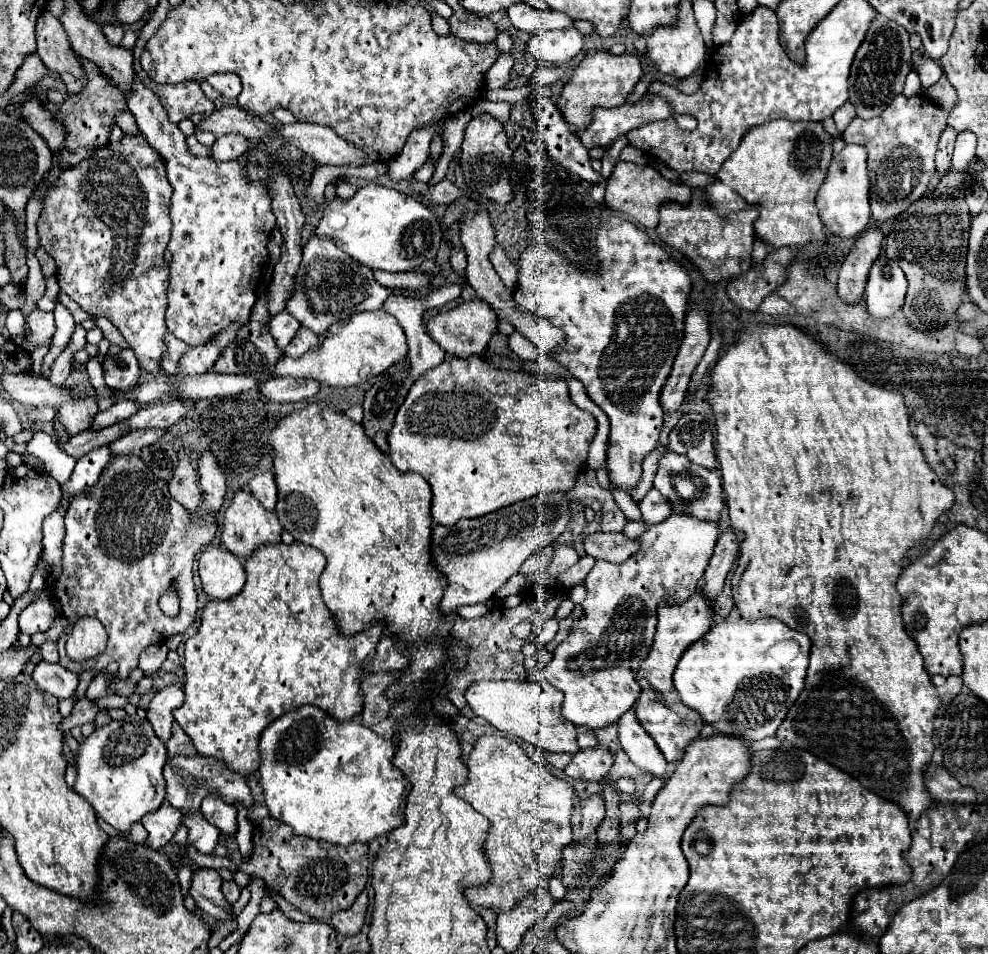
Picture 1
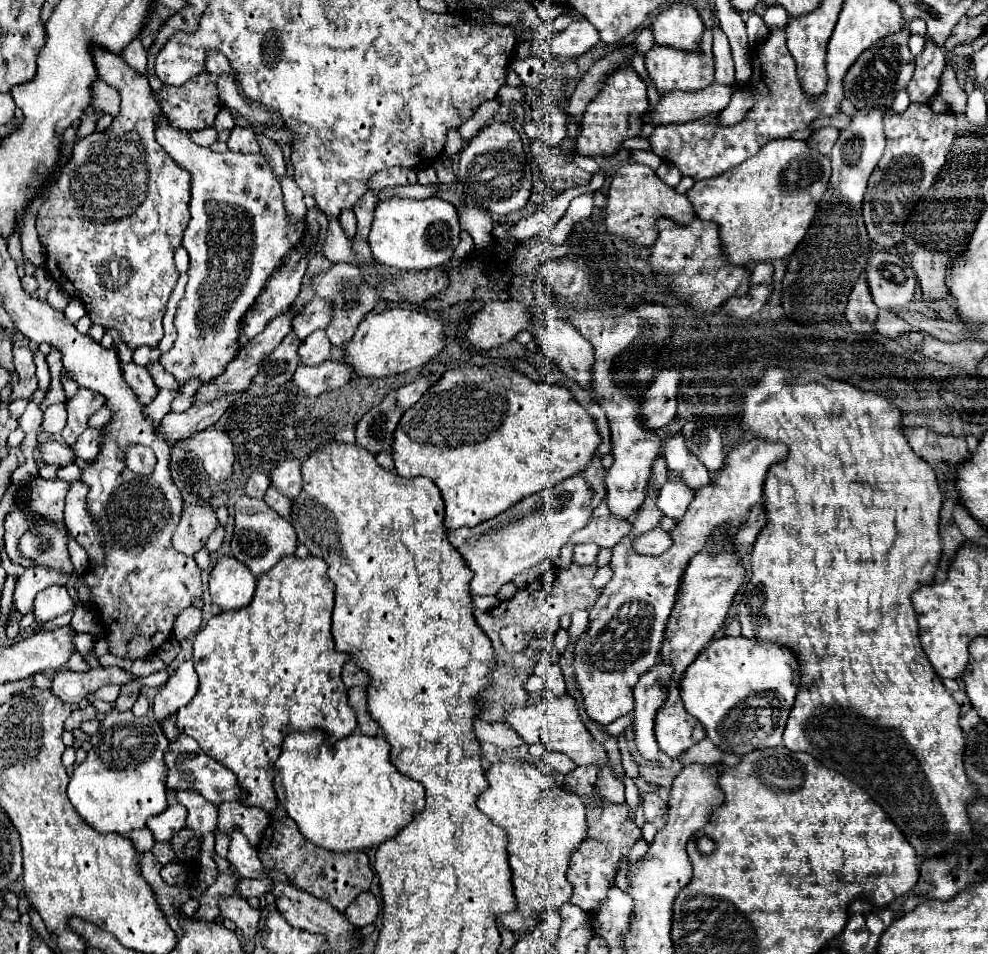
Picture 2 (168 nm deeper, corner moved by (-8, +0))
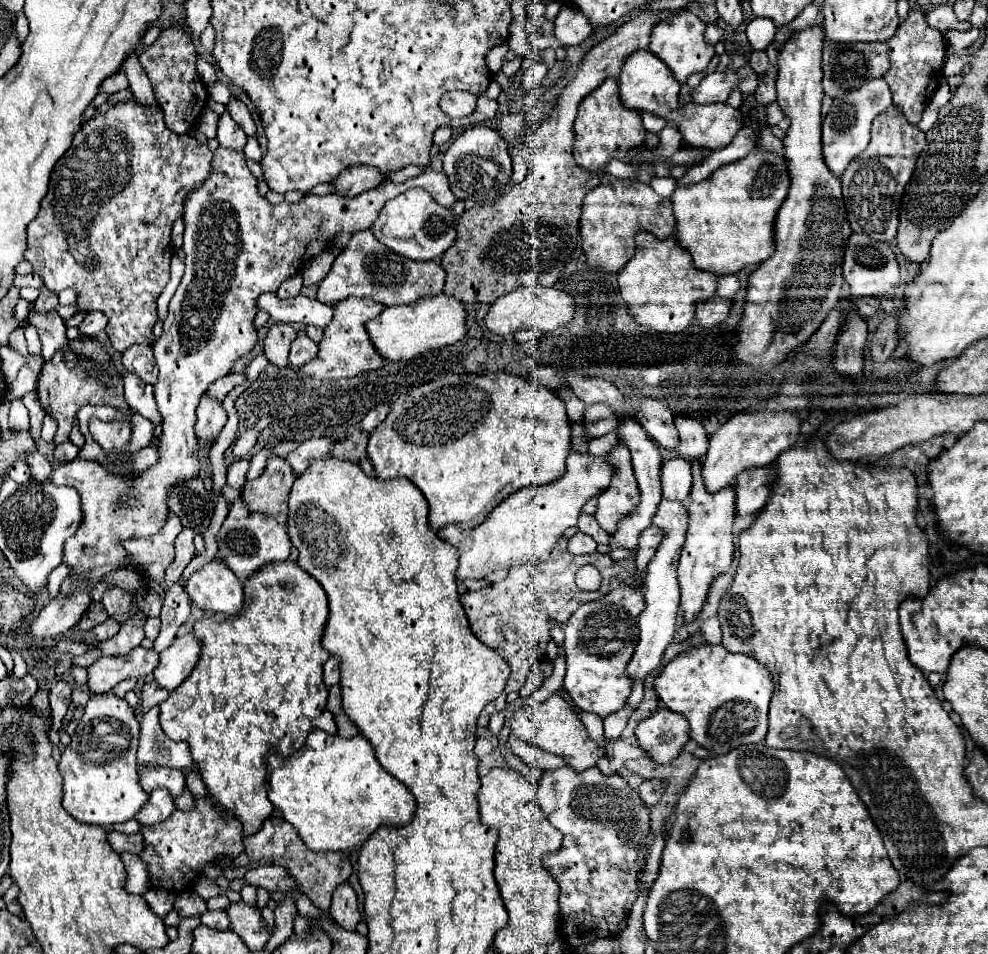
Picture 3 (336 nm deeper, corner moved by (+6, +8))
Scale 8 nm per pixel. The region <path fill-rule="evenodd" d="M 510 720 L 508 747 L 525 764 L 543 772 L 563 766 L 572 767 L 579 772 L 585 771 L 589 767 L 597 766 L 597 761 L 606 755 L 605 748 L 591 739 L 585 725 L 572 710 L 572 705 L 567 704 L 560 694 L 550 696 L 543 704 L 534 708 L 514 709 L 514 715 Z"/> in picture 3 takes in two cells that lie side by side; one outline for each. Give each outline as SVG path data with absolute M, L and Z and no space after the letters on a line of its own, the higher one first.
M555 694L547 698L543 704L526 708L514 709L514 715L510 719L510 731L521 739L537 745L544 751L565 758L566 766L575 771L585 771L589 767L597 766L597 761L606 755L604 747L595 743L581 723L578 715L572 710L572 705L567 704L565 698Z
M512 732L508 736L507 745L525 764L541 769L543 772L566 766L565 758L544 751L544 749L533 745L533 743L528 743L528 741L521 739L521 737Z

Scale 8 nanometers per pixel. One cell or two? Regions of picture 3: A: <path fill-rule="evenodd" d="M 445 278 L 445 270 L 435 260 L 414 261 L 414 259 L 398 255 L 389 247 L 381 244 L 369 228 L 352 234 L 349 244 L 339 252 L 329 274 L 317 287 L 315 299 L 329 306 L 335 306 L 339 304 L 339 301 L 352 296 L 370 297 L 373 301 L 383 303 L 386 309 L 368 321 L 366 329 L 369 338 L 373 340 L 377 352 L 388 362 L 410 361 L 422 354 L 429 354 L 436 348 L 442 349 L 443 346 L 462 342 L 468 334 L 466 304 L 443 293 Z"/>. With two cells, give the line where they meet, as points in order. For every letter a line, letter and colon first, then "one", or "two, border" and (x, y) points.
A: two, border (442, 292), (421, 296), (412, 303), (386, 306)

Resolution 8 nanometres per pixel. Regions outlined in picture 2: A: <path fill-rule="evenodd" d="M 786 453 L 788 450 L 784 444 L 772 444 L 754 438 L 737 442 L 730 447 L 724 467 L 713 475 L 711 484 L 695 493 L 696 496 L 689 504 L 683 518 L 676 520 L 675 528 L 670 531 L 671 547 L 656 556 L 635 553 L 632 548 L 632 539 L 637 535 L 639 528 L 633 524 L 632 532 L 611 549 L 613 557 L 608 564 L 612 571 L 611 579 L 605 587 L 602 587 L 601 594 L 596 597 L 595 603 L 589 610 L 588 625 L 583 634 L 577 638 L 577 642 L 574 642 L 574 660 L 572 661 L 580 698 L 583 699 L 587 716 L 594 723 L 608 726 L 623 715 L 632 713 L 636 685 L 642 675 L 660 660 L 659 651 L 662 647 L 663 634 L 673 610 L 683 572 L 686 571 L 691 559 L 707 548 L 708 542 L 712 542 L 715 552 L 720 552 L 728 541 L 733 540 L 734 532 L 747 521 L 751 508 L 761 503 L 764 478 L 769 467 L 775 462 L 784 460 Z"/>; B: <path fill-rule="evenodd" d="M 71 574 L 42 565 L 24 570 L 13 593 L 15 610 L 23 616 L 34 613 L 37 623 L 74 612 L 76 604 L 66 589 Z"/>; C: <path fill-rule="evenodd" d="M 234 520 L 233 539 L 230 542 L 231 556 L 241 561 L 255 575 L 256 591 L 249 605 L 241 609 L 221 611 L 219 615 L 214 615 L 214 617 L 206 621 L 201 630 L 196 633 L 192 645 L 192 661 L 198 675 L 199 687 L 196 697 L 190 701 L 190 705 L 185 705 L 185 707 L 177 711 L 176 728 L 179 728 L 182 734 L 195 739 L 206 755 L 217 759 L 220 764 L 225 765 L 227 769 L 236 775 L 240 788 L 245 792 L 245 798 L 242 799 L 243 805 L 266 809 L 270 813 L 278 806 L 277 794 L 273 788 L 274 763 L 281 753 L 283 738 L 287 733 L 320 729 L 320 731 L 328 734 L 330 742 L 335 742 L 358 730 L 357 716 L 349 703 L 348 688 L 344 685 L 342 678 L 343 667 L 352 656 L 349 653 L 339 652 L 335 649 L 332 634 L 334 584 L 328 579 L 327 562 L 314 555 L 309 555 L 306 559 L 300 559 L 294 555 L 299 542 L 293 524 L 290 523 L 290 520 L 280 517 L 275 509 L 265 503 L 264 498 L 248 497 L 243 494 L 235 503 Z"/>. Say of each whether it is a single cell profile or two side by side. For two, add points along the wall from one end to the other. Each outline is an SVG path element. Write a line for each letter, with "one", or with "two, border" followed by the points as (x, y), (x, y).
A: one
B: two, border (65, 586), (53, 584), (44, 588), (34, 598), (31, 607), (32, 611)
C: two, border (293, 555), (283, 556), (271, 568), (256, 578)

